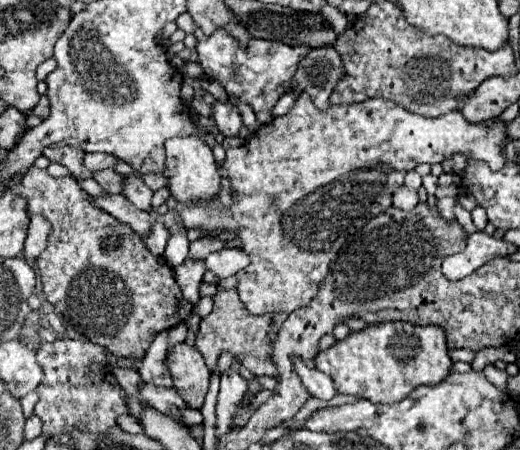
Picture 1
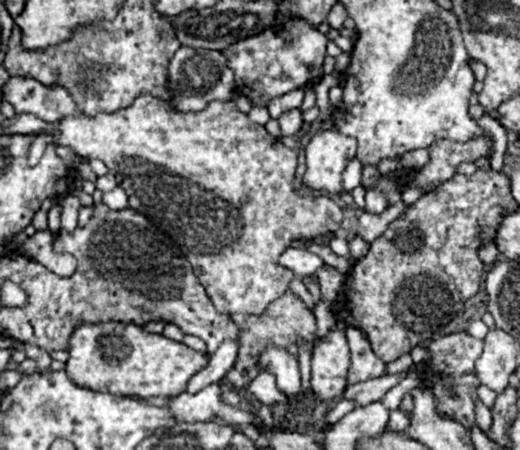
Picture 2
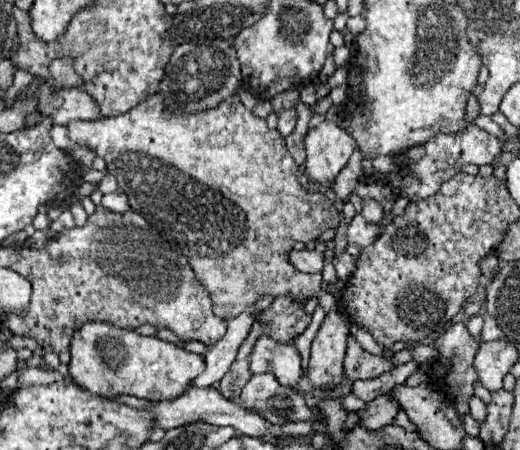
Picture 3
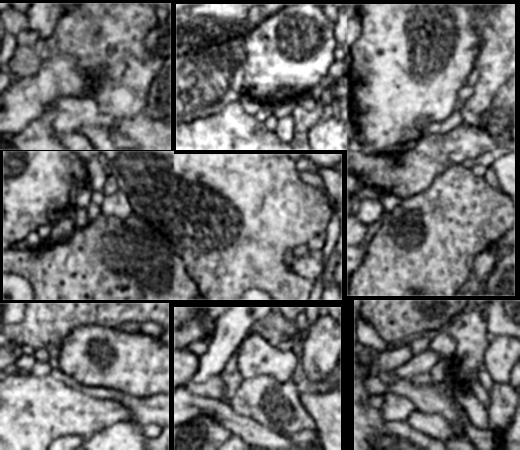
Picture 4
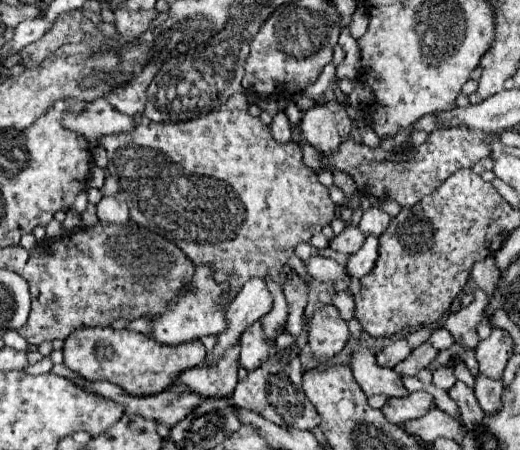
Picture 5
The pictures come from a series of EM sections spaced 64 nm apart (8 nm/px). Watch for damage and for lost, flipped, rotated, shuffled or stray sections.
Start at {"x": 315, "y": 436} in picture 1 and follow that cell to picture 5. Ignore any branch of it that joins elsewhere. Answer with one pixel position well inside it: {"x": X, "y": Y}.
{"x": 216, "y": 419}

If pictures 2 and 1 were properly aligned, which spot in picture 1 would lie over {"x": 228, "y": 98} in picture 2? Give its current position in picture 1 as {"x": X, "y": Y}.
{"x": 291, "y": 98}

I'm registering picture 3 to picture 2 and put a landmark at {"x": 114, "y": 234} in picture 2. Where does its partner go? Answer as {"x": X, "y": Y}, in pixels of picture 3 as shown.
{"x": 114, "y": 233}

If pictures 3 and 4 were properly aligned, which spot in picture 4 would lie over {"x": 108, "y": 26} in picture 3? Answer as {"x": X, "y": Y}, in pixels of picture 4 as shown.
{"x": 100, "y": 32}

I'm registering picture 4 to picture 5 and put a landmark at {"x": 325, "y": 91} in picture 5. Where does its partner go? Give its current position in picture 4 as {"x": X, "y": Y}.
{"x": 328, "y": 94}

